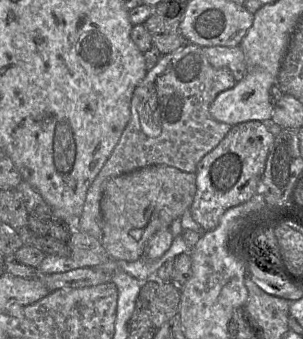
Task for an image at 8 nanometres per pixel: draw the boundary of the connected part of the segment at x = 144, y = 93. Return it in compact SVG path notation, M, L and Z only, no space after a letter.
M186 43L181 49L162 55L157 64L147 71L143 80L136 86L131 98L131 117L119 142L115 146L103 168L88 188L80 217L74 228L101 240L103 219L100 201L106 182L115 176L126 174L150 165L168 165L183 172L196 172L199 161L228 134L231 125L215 120L209 111L216 96L232 88L236 80L227 69L213 67L203 51L203 47Z

